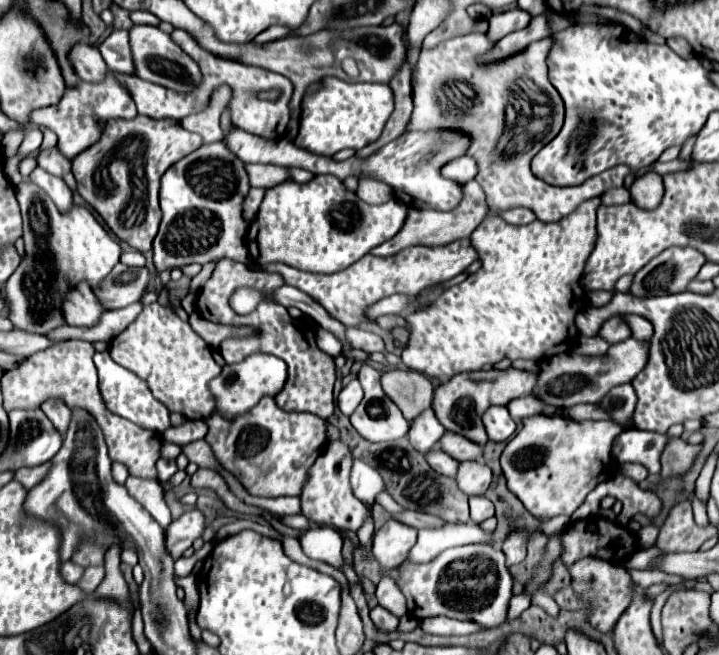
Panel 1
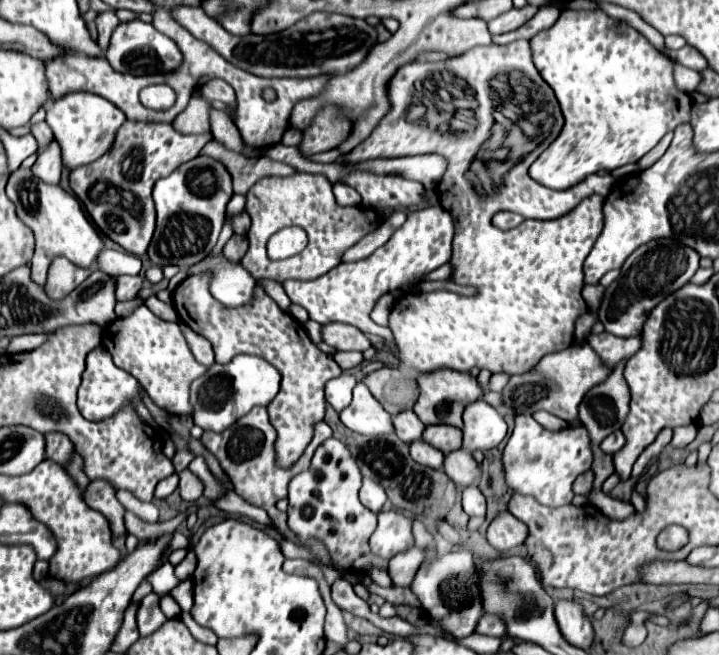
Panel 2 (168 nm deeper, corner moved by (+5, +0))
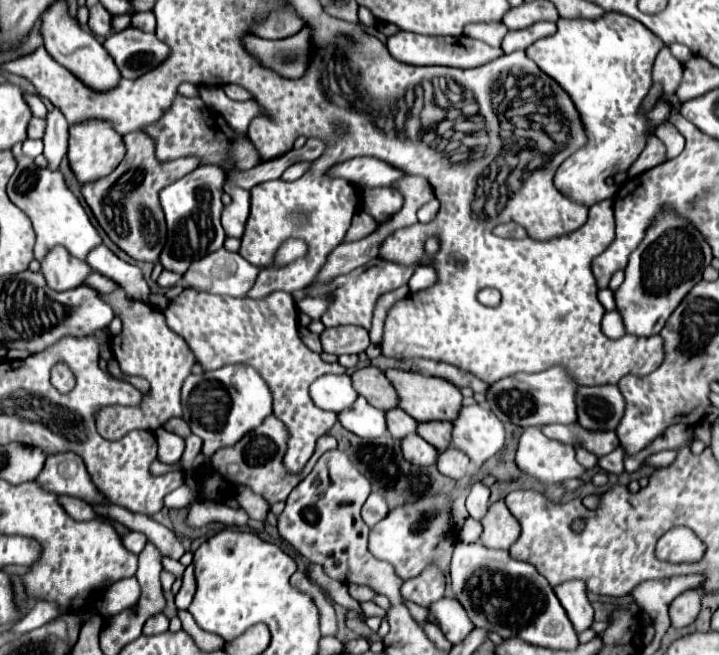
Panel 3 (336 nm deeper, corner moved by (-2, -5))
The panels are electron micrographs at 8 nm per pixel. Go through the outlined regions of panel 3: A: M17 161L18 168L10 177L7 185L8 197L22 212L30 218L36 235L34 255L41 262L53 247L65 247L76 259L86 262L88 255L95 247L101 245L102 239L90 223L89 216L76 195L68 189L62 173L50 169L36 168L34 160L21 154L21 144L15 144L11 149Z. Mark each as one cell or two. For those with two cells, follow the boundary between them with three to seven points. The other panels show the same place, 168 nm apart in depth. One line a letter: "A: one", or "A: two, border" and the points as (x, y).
A: one

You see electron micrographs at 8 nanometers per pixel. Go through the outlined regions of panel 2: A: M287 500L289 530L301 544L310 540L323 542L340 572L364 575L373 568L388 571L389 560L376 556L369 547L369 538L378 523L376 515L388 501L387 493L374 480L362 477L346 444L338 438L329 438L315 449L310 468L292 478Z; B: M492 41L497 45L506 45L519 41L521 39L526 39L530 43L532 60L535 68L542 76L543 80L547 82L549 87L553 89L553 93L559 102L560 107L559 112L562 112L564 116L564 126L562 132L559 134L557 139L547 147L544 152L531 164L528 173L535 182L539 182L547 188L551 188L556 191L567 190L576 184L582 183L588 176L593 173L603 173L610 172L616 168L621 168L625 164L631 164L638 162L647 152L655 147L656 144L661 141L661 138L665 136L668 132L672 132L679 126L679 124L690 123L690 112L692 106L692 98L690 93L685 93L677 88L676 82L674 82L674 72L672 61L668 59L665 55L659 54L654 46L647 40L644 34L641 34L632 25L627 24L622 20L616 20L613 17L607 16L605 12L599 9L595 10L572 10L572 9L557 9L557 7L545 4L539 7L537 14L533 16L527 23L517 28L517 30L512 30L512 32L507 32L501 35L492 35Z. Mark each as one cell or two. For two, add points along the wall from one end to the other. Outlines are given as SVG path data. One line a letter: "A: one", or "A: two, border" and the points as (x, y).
A: two, border (362, 477), (361, 485), (357, 492), (359, 501), (376, 514)
B: two, border (561, 10), (556, 20), (550, 26), (541, 29), (527, 40)

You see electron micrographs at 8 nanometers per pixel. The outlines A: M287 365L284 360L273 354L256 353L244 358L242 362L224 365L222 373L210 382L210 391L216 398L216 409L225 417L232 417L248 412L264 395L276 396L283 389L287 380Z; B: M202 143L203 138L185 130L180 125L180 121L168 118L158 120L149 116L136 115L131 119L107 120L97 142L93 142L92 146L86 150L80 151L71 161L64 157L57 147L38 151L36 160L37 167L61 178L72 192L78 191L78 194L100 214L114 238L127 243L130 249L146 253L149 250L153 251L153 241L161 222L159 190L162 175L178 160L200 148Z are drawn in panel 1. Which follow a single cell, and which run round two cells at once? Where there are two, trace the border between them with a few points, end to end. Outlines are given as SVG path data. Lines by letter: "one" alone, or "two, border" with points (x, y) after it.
A: one
B: two, border (71, 161), (70, 169), (76, 180), (78, 190)

